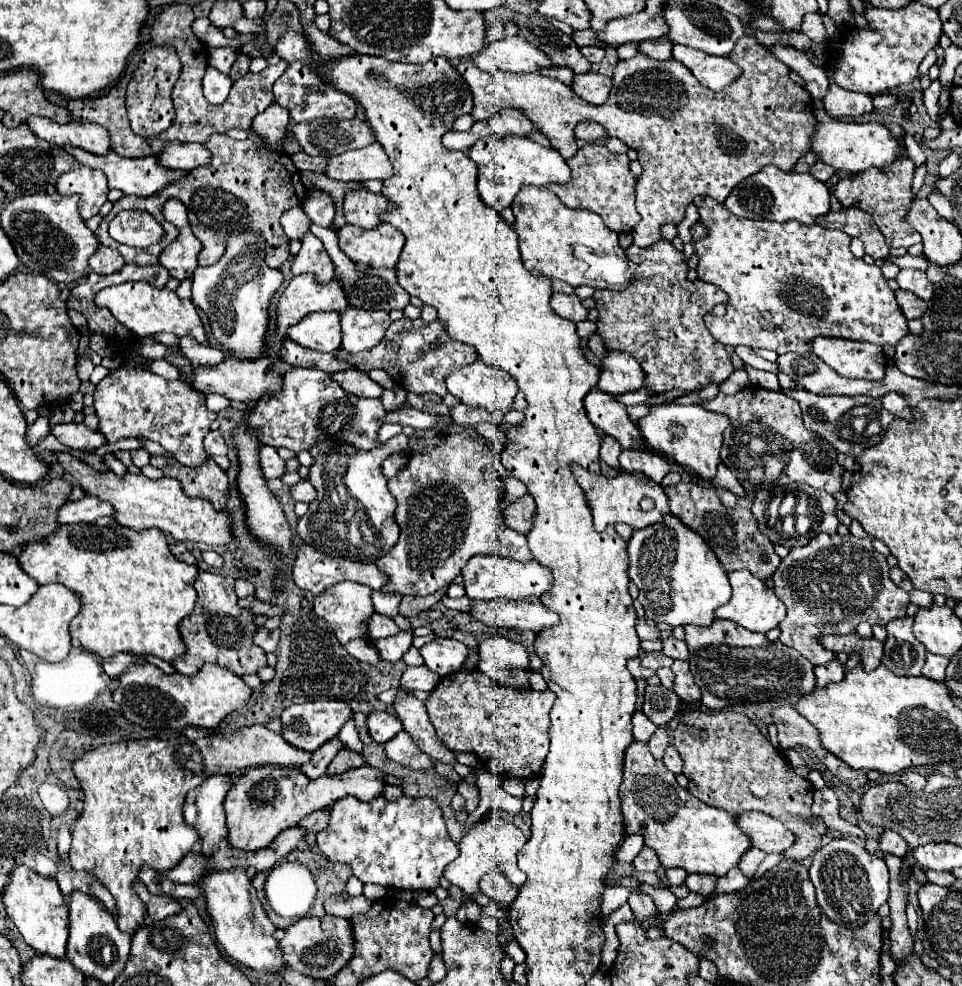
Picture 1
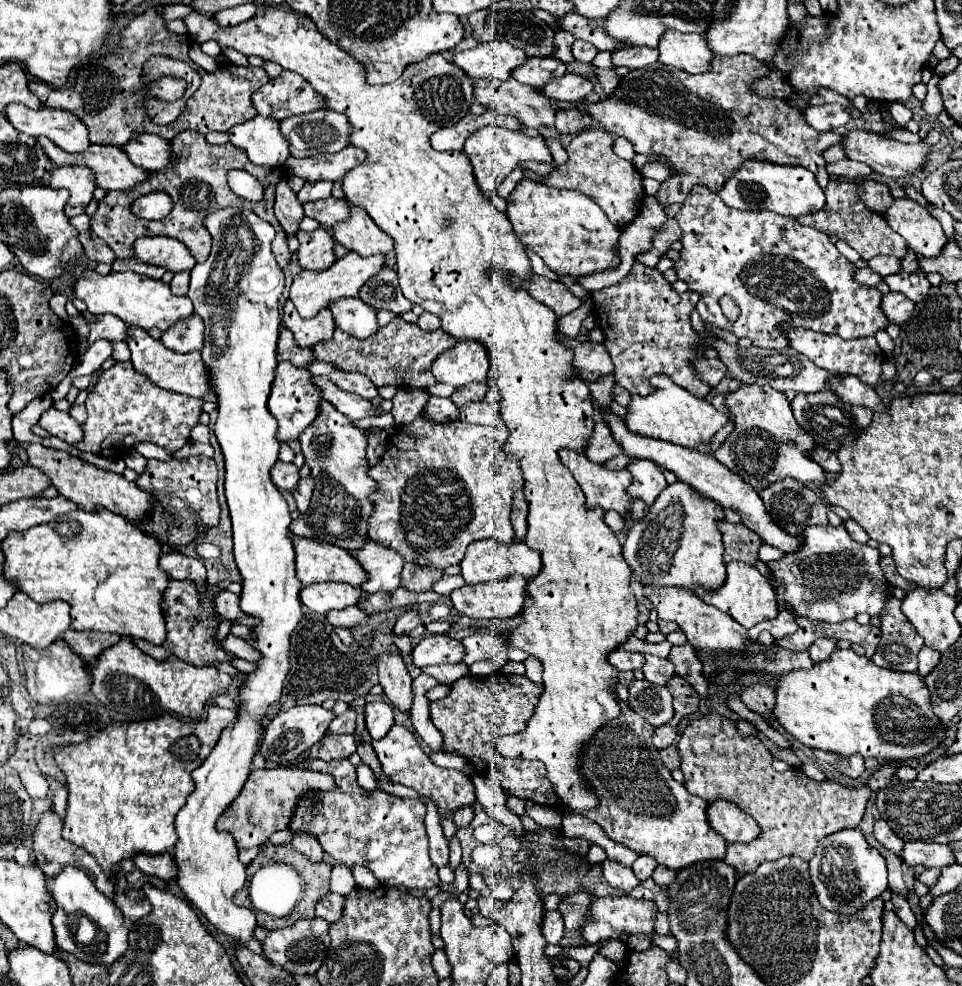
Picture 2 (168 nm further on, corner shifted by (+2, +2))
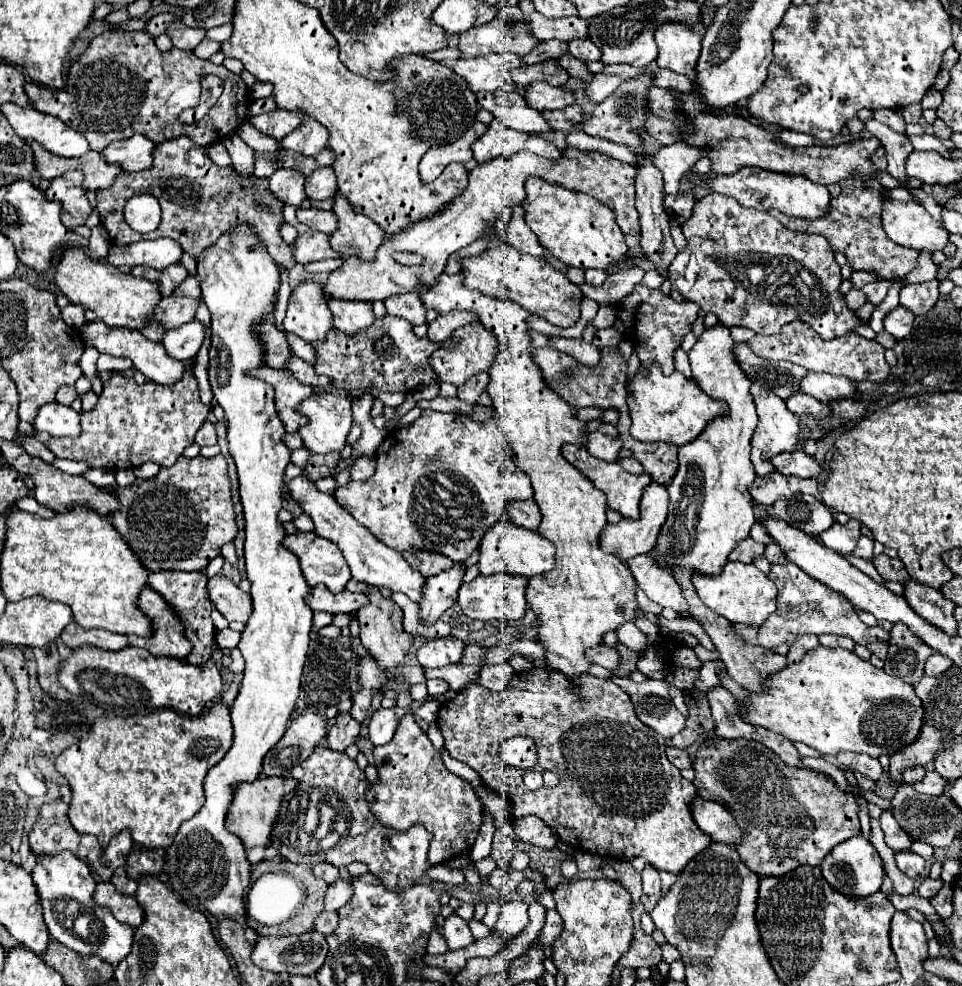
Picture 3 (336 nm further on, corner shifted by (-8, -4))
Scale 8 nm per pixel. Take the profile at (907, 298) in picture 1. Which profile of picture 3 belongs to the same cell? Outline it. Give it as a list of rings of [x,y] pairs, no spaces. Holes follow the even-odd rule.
[[[898,306],[884,318],[884,330],[888,334],[892,334],[896,340],[900,340],[910,334],[912,322],[914,322],[914,314],[910,314],[910,310],[902,310],[902,306]]]

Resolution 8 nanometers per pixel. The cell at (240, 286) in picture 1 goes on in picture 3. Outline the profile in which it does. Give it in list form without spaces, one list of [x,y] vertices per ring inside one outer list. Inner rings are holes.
[[[238,226],[230,234],[224,234],[218,238],[218,242],[210,248],[206,248],[198,256],[198,278],[202,286],[202,300],[206,302],[210,314],[212,314],[212,348],[210,348],[210,366],[208,366],[208,376],[212,384],[214,398],[226,412],[228,420],[228,444],[230,444],[230,454],[236,462],[238,468],[238,478],[240,478],[240,498],[244,506],[244,518],[246,518],[246,542],[244,542],[244,556],[246,556],[246,574],[248,580],[252,582],[252,602],[254,602],[254,612],[242,632],[242,640],[238,644],[246,668],[244,668],[244,678],[242,678],[242,688],[238,692],[238,698],[234,700],[230,712],[232,712],[232,724],[234,724],[234,744],[226,752],[226,756],[208,772],[204,780],[204,792],[206,792],[206,802],[204,806],[192,816],[190,820],[182,822],[180,830],[174,836],[174,842],[166,848],[166,858],[164,858],[164,872],[170,880],[172,890],[192,908],[196,910],[206,910],[214,914],[216,918],[244,918],[246,908],[244,908],[244,894],[250,886],[250,862],[246,860],[242,840],[234,836],[232,832],[226,830],[224,818],[226,810],[230,806],[230,790],[238,782],[252,782],[260,770],[262,770],[262,758],[266,752],[284,736],[286,724],[290,720],[290,714],[294,710],[298,692],[300,692],[300,674],[302,666],[306,660],[308,652],[308,642],[310,642],[310,630],[312,630],[312,610],[304,602],[304,596],[310,592],[310,586],[302,578],[302,570],[298,566],[296,556],[282,548],[282,540],[286,536],[282,524],[278,522],[278,512],[282,508],[282,478],[284,478],[284,468],[290,462],[290,450],[286,444],[280,440],[282,434],[286,432],[276,410],[274,410],[274,390],[266,382],[258,378],[246,376],[248,370],[264,366],[262,364],[262,344],[254,332],[254,326],[258,322],[264,322],[266,314],[274,310],[276,304],[276,294],[280,286],[280,268],[276,262],[266,254],[266,248],[254,238],[254,232],[248,226]]]

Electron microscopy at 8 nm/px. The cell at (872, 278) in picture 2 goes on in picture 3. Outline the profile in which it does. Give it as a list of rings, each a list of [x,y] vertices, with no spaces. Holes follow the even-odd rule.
[[[852,288],[852,290],[846,294],[846,306],[848,306],[850,310],[856,310],[856,308],[860,308],[860,306],[864,306],[864,304],[866,304],[866,296],[864,296],[862,290]]]

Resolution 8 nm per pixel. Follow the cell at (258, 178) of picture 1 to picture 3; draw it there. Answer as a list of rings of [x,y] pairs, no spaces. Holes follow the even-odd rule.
[[[178,136],[168,142],[162,142],[154,148],[154,164],[148,170],[142,172],[122,172],[116,176],[116,180],[104,188],[96,190],[96,210],[100,212],[100,220],[116,244],[130,244],[138,240],[156,240],[156,238],[172,238],[180,242],[182,250],[198,258],[204,248],[212,246],[222,234],[230,232],[238,222],[248,222],[254,226],[254,232],[266,246],[268,254],[274,258],[278,266],[286,266],[288,270],[296,264],[292,258],[292,246],[286,244],[280,236],[278,224],[282,218],[282,204],[274,198],[274,194],[268,190],[268,178],[252,178],[254,188],[244,188],[242,178],[234,168],[220,168],[216,166],[208,154],[206,148],[196,146],[188,136]],[[132,194],[152,194],[160,206],[162,206],[162,222],[160,228],[148,234],[134,232],[126,220],[124,220],[124,202],[126,196]],[[258,204],[270,206],[270,212],[258,212]]]

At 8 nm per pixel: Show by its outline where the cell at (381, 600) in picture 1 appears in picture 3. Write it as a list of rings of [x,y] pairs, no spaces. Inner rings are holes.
[[[304,476],[294,478],[288,486],[290,486],[290,492],[292,492],[292,498],[296,502],[300,502],[302,510],[312,518],[312,522],[316,526],[314,532],[318,532],[322,538],[328,538],[334,544],[338,544],[338,548],[344,554],[344,558],[350,566],[350,572],[356,580],[372,584],[376,588],[386,586],[392,592],[404,592],[414,602],[422,600],[422,590],[424,590],[426,578],[418,570],[410,568],[410,564],[396,550],[392,550],[392,548],[384,546],[382,542],[378,542],[370,530],[366,530],[362,524],[358,524],[354,518],[350,518],[350,514],[346,514],[346,510],[342,510],[334,502],[332,494],[320,492],[316,488],[316,484],[312,484]]]

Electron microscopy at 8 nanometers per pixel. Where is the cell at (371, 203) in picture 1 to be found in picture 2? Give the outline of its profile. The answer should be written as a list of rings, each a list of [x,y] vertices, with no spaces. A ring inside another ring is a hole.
[[[326,198],[304,204],[304,214],[320,222],[322,226],[334,226],[338,222],[348,220],[350,204],[346,198]]]

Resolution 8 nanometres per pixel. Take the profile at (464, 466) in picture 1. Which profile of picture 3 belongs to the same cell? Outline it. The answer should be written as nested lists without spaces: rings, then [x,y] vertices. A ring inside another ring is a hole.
[[[424,410],[422,416],[418,420],[414,420],[410,426],[406,428],[396,428],[392,432],[388,432],[388,436],[384,438],[384,442],[380,444],[378,452],[376,452],[376,470],[374,474],[366,480],[366,482],[348,482],[346,486],[338,488],[334,492],[334,498],[338,502],[338,506],[342,506],[346,512],[350,512],[362,526],[366,526],[382,544],[402,552],[404,548],[420,548],[420,550],[434,550],[440,552],[448,558],[452,558],[454,562],[464,562],[478,546],[480,546],[480,538],[484,536],[484,532],[494,526],[502,516],[504,516],[504,506],[508,500],[526,500],[532,498],[532,486],[530,486],[530,478],[514,464],[512,454],[510,454],[510,446],[506,446],[506,442],[502,442],[500,438],[500,428],[498,428],[498,414],[494,414],[490,420],[486,422],[476,422],[470,420],[470,416],[466,414],[458,414],[458,412],[434,412],[434,410]]]

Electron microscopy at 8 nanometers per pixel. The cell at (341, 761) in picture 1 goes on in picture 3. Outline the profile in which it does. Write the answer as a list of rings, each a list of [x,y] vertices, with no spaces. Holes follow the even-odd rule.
[[[338,712],[336,724],[328,730],[328,746],[332,750],[346,750],[346,746],[356,742],[360,724],[350,716],[350,712]]]

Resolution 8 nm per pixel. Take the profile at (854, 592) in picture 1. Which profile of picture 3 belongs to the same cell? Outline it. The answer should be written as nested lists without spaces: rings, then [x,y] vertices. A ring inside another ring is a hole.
[[[848,520],[846,524],[834,522],[828,530],[822,532],[822,542],[828,548],[838,550],[842,554],[852,554],[854,546],[860,538],[860,528],[862,528],[862,524],[858,520]]]

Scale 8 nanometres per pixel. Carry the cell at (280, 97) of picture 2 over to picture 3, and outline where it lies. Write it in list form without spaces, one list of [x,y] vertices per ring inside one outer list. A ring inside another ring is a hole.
[[[276,108],[274,112],[266,112],[266,114],[250,118],[250,124],[258,132],[272,136],[274,140],[280,142],[286,134],[290,134],[298,126],[298,122],[302,122],[302,118],[304,118],[304,114],[288,114],[286,110]]]

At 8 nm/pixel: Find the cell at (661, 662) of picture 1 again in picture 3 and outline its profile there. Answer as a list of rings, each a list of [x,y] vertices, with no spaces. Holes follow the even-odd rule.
[[[670,686],[670,698],[672,698],[672,704],[678,708],[678,712],[680,712],[684,718],[688,718],[688,708],[686,708],[686,704],[684,704],[684,694],[682,694],[682,690],[678,690],[676,686]]]

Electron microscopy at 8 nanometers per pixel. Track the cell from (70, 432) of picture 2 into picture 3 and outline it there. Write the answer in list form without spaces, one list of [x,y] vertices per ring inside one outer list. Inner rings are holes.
[[[50,402],[38,410],[32,426],[38,432],[48,432],[50,436],[78,436],[80,434],[80,414],[70,406]]]

